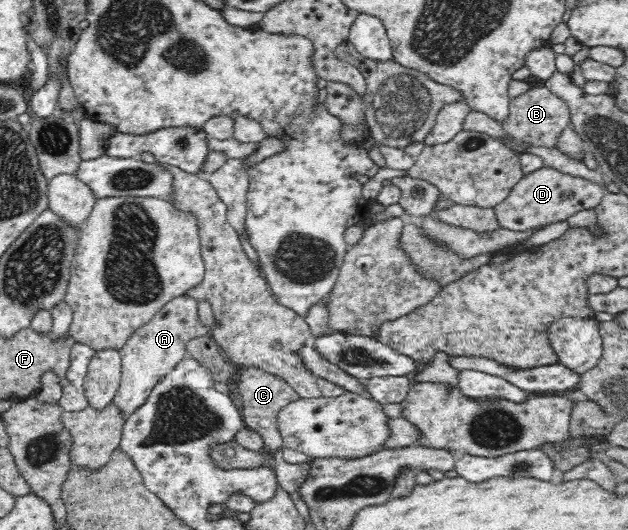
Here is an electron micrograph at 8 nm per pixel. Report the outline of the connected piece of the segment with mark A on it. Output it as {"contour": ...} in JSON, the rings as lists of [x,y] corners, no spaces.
{"contour":[[[179,296],[168,301],[145,325],[136,329],[126,344],[120,348],[122,376],[119,382],[113,405],[118,408],[123,417],[130,418],[140,406],[148,400],[152,389],[164,378],[184,357],[187,342],[192,337],[210,333],[210,328],[204,327],[198,321],[197,303],[189,296]]]}

